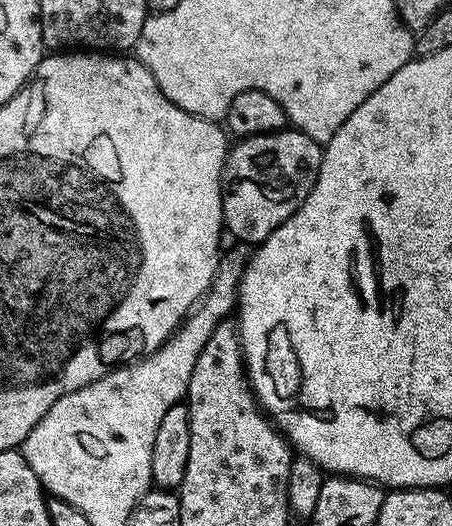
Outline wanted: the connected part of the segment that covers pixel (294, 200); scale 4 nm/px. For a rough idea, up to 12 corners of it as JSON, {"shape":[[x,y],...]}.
{"shape":[[295,127],[237,140],[225,230],[266,240],[310,195],[322,146]]}

